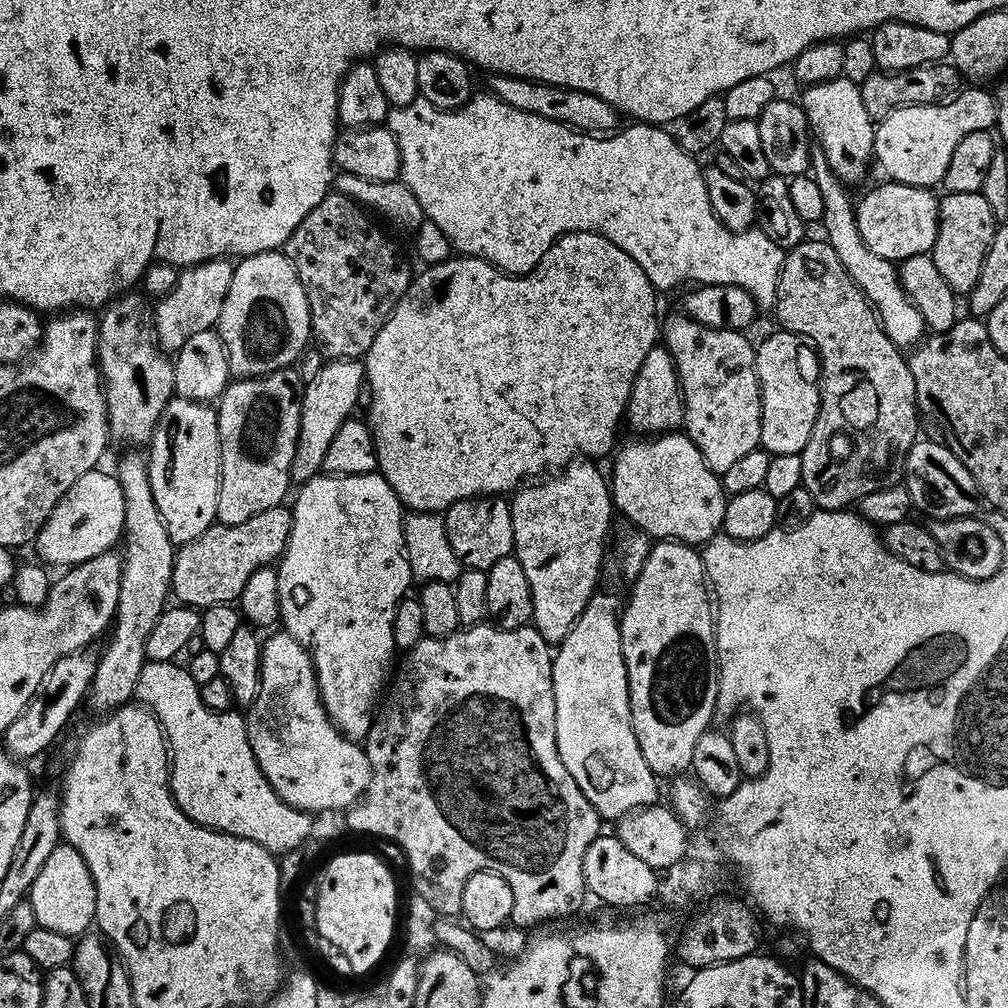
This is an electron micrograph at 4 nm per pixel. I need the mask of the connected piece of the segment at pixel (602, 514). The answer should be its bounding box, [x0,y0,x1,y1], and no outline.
[511,456,614,646]

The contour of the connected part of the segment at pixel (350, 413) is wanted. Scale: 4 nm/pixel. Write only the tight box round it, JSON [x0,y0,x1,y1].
[292,359,366,486]

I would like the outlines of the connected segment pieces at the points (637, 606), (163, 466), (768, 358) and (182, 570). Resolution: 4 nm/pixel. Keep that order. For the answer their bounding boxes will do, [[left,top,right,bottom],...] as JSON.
[[620,538,719,777],[150,398,222,530],[756,330,822,456],[172,507,292,610]]

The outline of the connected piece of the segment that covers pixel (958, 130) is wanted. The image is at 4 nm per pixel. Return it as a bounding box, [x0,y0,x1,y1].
[875,95,995,189]

